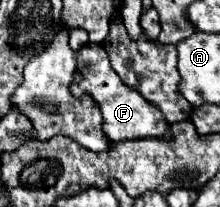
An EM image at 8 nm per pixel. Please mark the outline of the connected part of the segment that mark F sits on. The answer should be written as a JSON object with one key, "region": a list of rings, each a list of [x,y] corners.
{"region":[[[87,44],[77,52],[77,74],[75,80],[71,82],[71,92],[75,92],[77,98],[83,94],[89,94],[103,116],[103,132],[111,142],[121,142],[121,140],[135,140],[135,138],[161,138],[169,136],[171,128],[163,120],[163,114],[145,102],[145,98],[135,92],[133,88],[127,88],[119,76],[113,72],[107,52],[101,44]]]}

